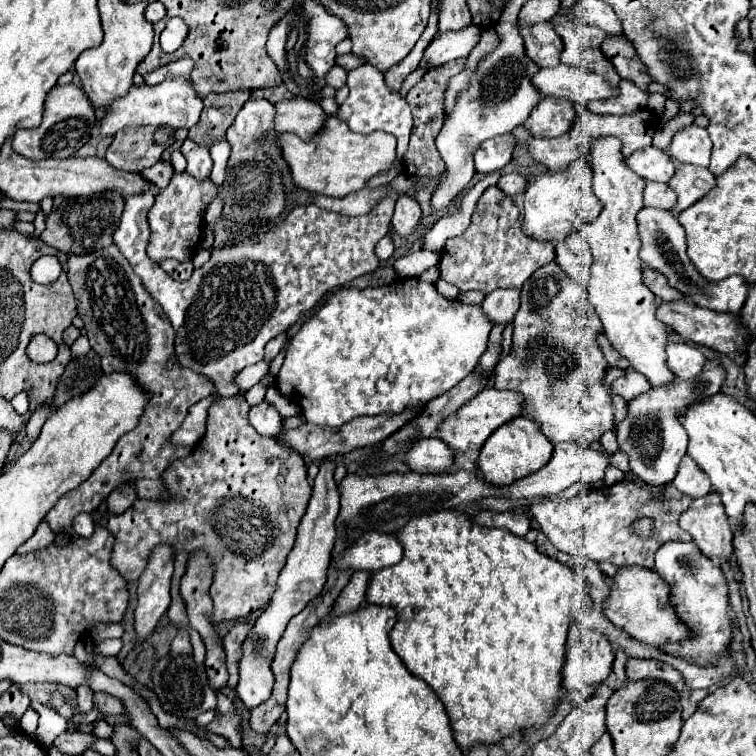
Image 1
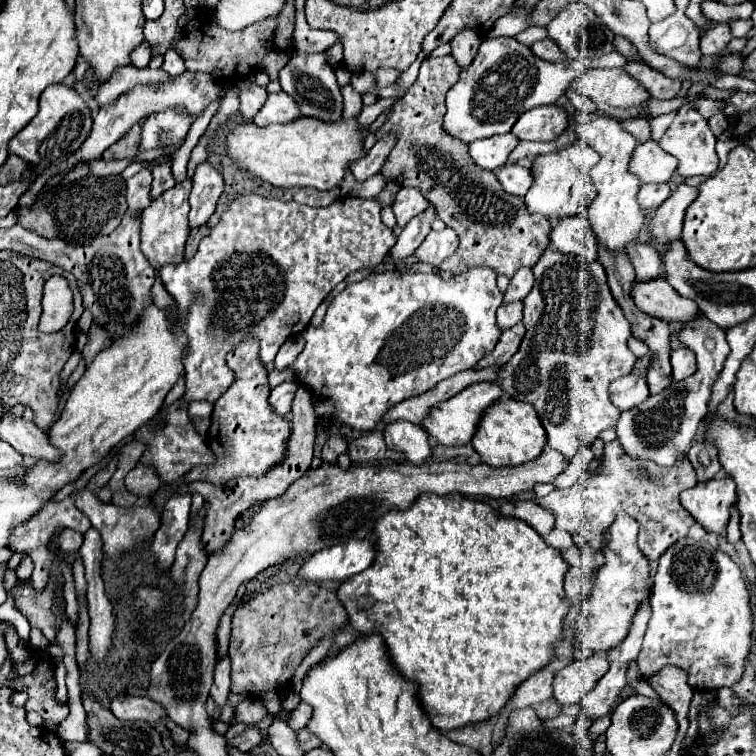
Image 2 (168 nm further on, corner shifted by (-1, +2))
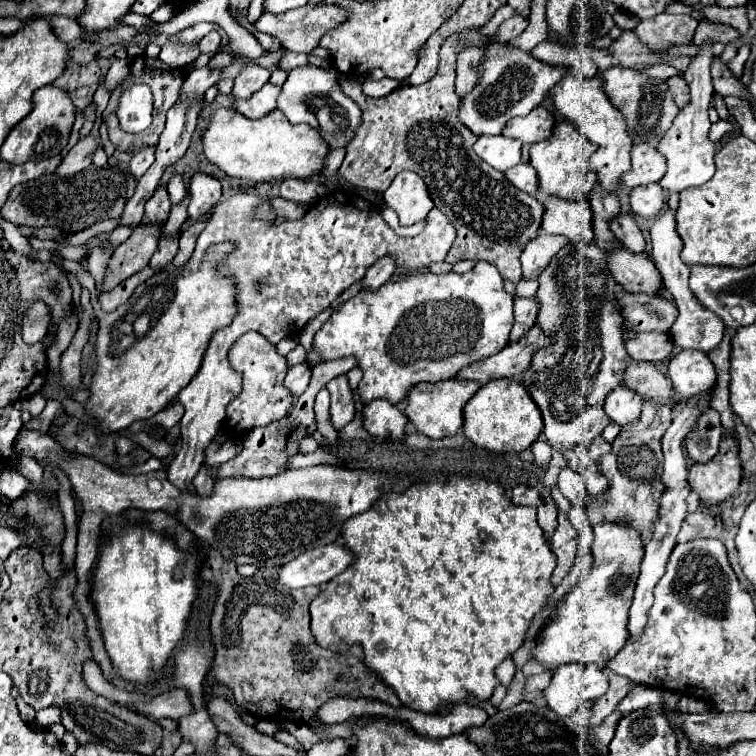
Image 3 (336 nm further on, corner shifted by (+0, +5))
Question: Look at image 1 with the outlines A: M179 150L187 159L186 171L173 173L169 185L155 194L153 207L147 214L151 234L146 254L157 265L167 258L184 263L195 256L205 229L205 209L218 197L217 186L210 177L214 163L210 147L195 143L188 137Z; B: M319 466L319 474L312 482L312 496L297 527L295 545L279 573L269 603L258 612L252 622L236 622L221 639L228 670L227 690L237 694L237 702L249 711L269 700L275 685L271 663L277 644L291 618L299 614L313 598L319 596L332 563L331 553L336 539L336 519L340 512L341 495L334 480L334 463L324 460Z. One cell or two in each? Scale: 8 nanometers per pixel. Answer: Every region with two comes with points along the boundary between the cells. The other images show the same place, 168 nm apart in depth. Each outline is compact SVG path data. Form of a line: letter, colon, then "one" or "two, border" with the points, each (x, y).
A: two, border (186, 171), (198, 179), (209, 177)
B: two, border (252, 622), (240, 644), (238, 680), (231, 690)

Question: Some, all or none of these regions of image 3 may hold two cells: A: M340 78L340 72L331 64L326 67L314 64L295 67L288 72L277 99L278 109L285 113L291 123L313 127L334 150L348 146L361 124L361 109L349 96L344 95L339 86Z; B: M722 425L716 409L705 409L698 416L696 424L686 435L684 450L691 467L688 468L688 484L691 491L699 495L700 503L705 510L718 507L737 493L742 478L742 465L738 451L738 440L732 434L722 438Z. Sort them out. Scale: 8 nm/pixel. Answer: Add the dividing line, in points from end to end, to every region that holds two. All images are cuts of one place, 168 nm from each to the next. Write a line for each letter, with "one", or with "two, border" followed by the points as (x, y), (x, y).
A: one
B: two, border (722, 438), (718, 450), (711, 458), (706, 462), (691, 463)

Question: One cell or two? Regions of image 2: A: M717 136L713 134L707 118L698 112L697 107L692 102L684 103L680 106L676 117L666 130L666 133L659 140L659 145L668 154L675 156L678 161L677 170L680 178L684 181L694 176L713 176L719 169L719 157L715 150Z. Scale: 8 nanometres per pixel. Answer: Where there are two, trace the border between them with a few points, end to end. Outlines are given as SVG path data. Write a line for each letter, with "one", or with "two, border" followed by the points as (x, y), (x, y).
A: one

